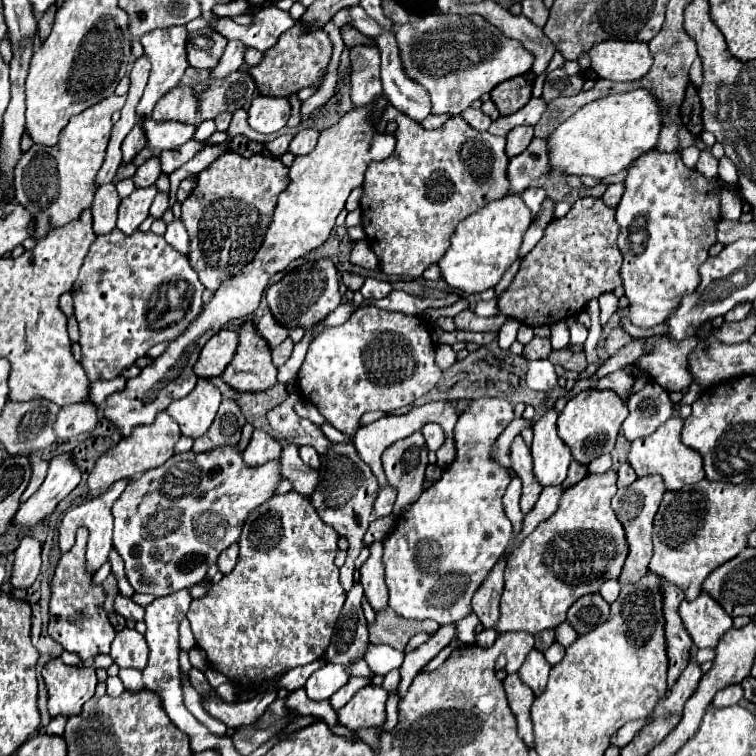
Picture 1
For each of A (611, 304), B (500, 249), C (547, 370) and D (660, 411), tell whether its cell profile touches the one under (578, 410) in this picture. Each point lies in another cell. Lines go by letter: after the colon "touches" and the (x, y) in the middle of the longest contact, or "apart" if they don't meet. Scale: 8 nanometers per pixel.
A: apart
B: apart
C: apart
D: touches (626, 416)

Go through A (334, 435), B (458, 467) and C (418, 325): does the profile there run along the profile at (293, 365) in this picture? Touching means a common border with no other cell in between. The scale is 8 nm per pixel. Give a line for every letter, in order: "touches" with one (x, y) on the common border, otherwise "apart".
A: apart
B: apart
C: touches (305, 356)

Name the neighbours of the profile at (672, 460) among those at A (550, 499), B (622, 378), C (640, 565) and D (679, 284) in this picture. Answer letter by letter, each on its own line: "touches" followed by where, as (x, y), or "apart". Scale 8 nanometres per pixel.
A: apart
B: apart
C: touches (658, 475)
D: apart

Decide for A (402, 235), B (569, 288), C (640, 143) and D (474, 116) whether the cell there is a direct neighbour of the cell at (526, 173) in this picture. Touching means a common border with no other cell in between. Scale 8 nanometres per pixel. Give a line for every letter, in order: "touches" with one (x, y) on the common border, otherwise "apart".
A: touches (507, 176)
B: apart
C: touches (546, 154)
D: apart

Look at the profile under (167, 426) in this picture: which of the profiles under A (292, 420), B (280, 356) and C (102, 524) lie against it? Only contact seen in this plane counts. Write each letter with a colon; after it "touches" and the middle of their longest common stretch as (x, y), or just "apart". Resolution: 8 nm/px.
A: apart
B: apart
C: touches (111, 484)

